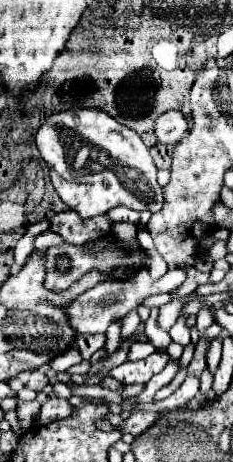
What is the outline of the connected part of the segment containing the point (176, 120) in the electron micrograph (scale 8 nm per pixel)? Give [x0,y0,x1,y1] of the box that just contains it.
[153,112,187,146]

